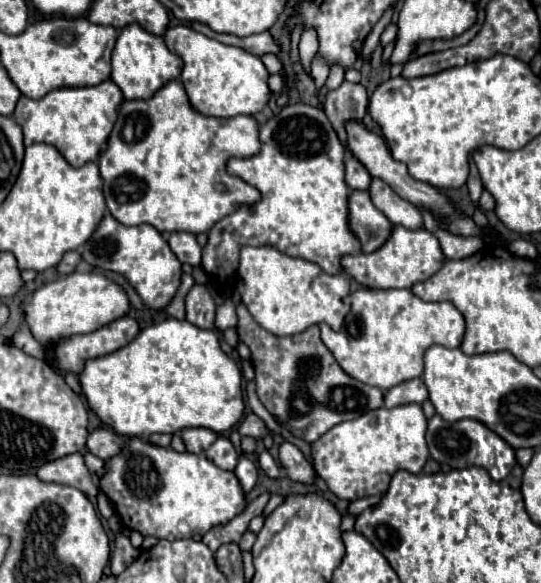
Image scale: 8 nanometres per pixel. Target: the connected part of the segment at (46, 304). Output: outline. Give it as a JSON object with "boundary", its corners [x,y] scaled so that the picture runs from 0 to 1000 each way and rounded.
{"boundary":[[[135,465],[116,472],[61,503],[54,523],[43,523],[46,557],[57,564],[61,578],[79,588],[94,592],[105,588],[113,578],[131,578],[142,571],[168,571],[213,547],[224,547],[238,537],[242,520],[235,503],[224,489],[198,479],[190,468],[176,465]]]}

